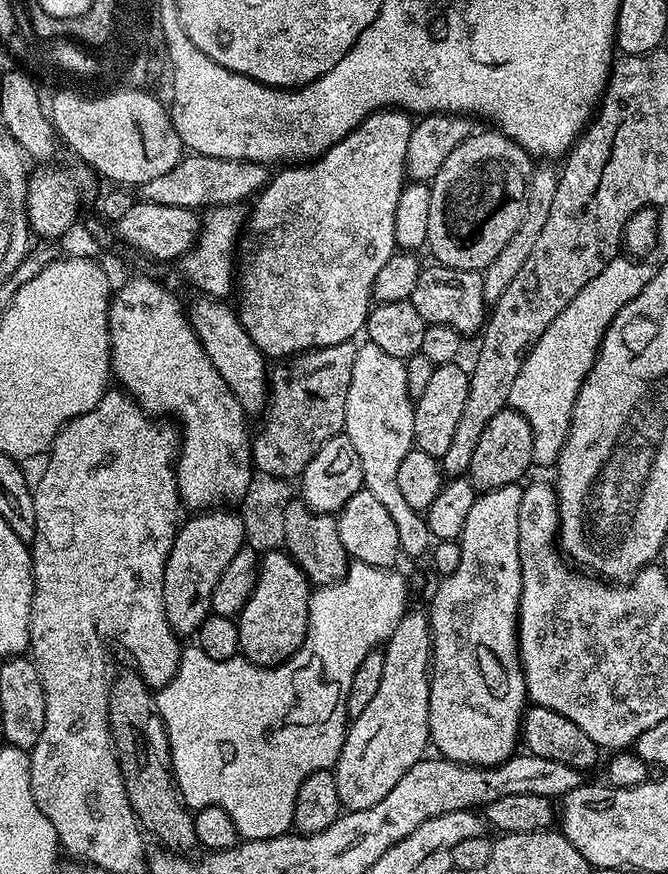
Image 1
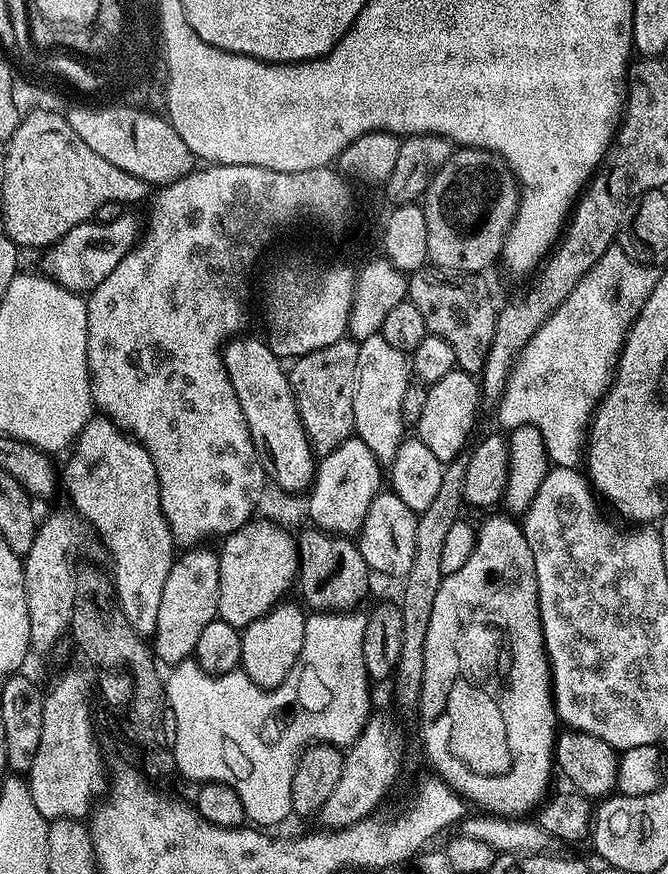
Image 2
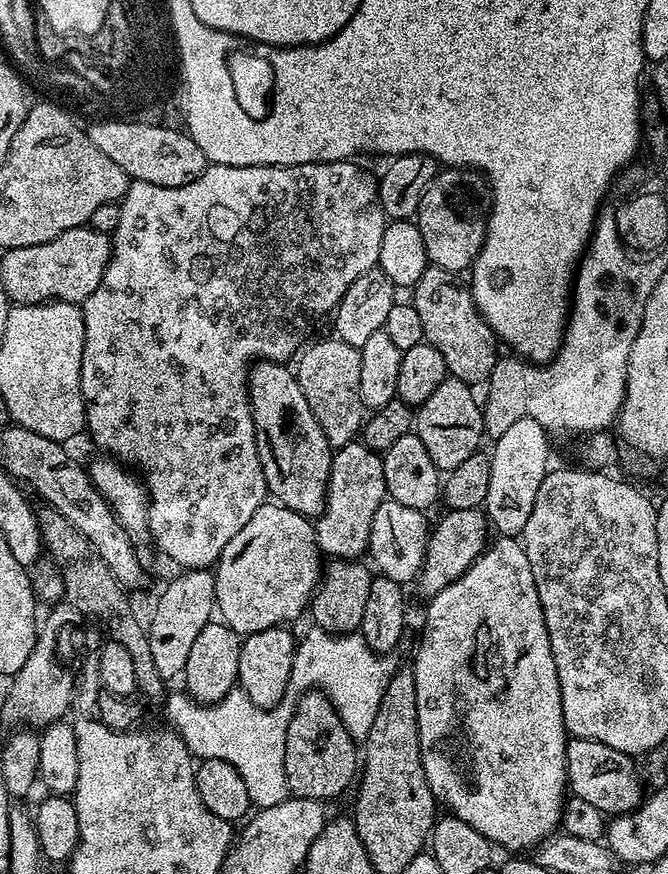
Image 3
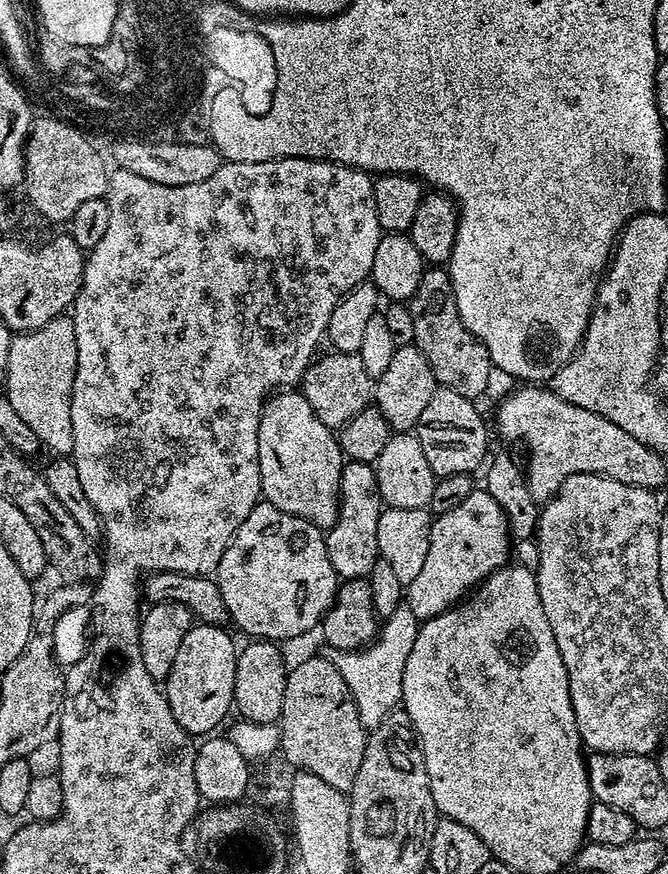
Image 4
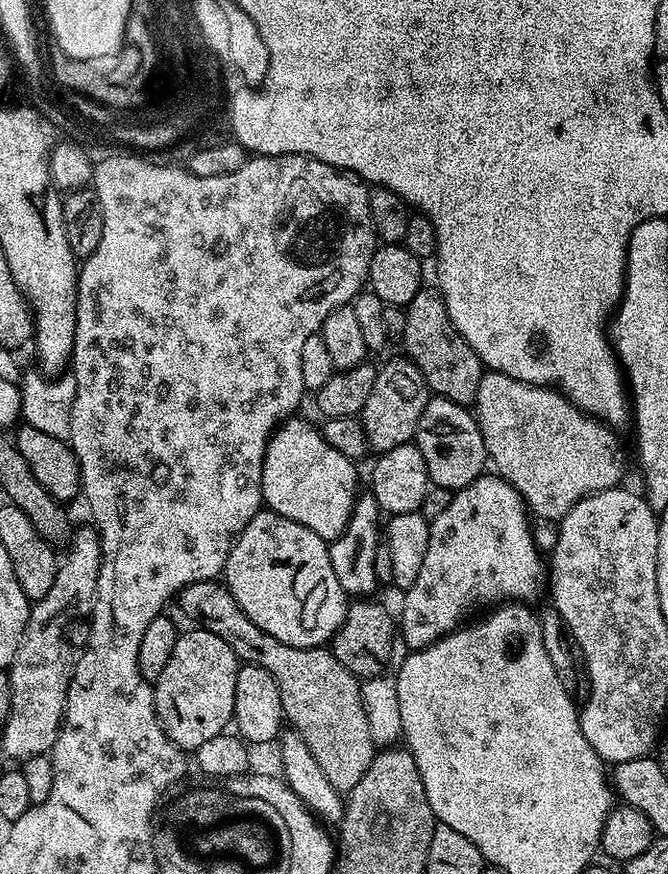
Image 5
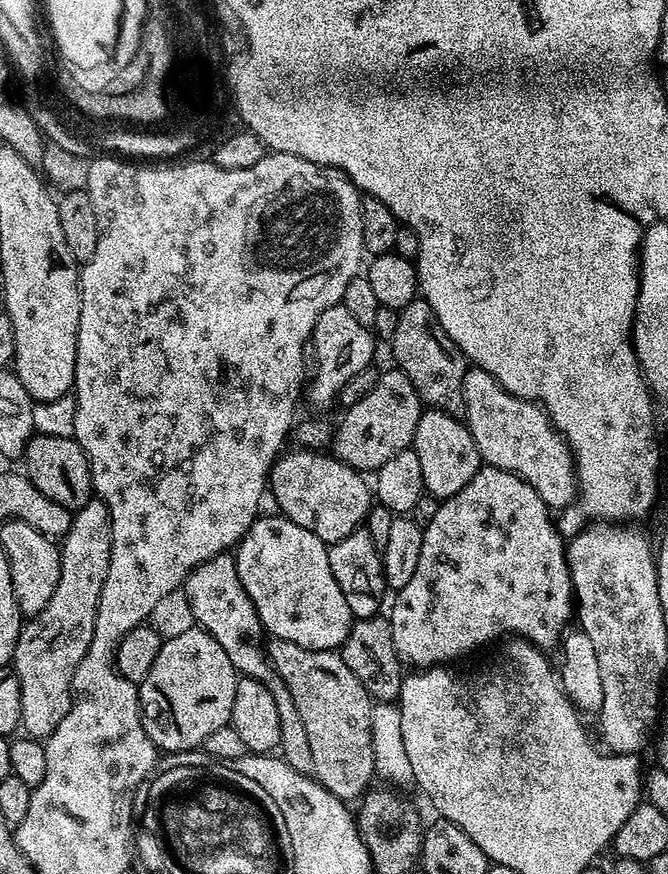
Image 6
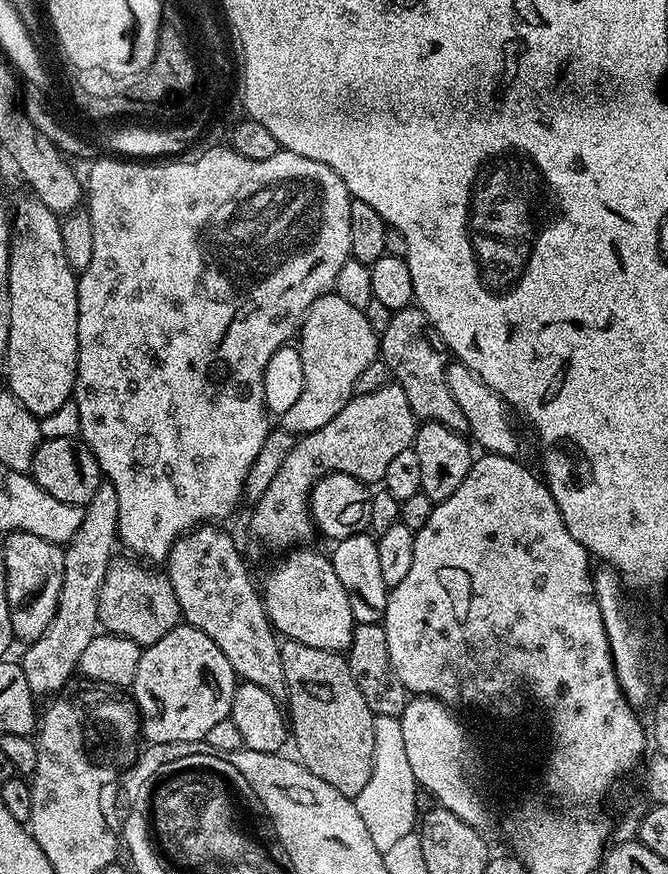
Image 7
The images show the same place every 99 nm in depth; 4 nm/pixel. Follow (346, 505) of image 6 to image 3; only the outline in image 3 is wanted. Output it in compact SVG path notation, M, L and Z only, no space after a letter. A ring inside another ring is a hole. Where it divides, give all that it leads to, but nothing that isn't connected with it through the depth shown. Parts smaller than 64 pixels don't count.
M261 360L253 364L248 374L248 405L252 408L258 458L262 462L262 474L271 499L303 516L319 516L324 511L334 450L328 445L326 434L322 434L318 418L314 418L310 402L306 402L306 394L302 394L302 386L298 386L295 371L287 363L275 360Z

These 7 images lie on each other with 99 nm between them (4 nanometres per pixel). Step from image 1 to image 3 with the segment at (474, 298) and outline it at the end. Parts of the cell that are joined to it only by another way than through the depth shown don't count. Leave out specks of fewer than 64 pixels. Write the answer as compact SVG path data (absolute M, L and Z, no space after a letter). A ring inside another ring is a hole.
M430 266L422 278L418 278L415 288L411 289L410 302L422 317L426 343L442 354L448 376L469 386L483 385L491 376L498 359L498 337L482 318L472 297L471 287L460 280L463 279L455 272Z

